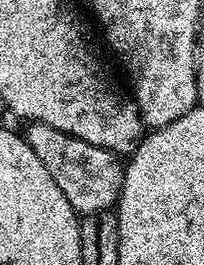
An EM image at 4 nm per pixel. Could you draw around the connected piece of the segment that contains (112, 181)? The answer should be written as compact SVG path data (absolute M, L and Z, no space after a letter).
M34 121L26 124L25 138L27 143L41 157L45 169L49 169L49 177L57 181L57 189L65 193L65 201L73 205L80 216L97 214L99 211L110 212L119 202L119 194L123 191L123 173L125 163L112 151L101 149L97 145L89 145L89 141L81 141L72 135L53 129L53 125L45 125Z

